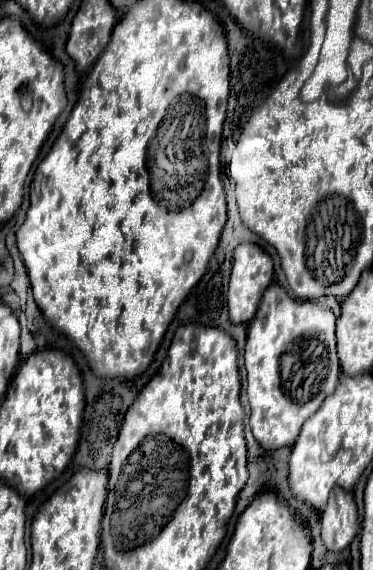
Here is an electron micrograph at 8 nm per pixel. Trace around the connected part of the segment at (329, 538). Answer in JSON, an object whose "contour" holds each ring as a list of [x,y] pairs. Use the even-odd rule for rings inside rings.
{"contour":[[[335,487],[331,491],[331,499],[321,513],[321,539],[329,551],[343,551],[353,537],[357,535],[357,507],[353,501],[353,493]]]}

